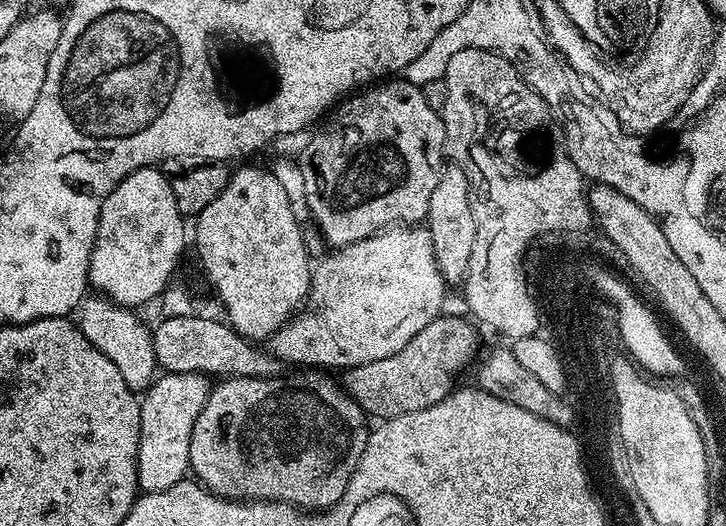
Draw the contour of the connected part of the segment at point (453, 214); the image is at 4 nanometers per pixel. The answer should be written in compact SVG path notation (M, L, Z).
M446 170L439 185L434 186L434 194L430 196L426 227L434 246L434 258L438 262L438 270L445 285L463 285L470 253L474 250L474 214L470 210L470 182L466 182L462 172Z

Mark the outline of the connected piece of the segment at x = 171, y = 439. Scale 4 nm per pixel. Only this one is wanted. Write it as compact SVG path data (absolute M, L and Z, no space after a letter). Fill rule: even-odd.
M164 372L157 375L143 393L140 400L140 441L136 459L141 493L170 490L174 482L189 475L190 434L194 430L194 422L198 422L198 414L202 414L202 406L206 406L209 391L210 380L203 372Z

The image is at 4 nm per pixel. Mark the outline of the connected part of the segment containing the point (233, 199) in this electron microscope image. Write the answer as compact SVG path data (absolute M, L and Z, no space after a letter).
M265 167L240 168L237 172L235 169L229 175L226 190L195 217L196 252L200 255L200 264L209 282L216 287L217 298L224 303L223 315L227 323L246 340L267 341L300 311L308 298L314 264L304 241L304 228L296 221L296 216L297 209L293 208L281 183Z

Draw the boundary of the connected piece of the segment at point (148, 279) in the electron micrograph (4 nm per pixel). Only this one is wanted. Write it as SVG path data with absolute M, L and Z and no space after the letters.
M156 166L139 168L118 182L115 190L104 199L88 267L88 283L99 295L133 310L139 309L139 304L148 304L152 299L155 301L168 288L172 271L179 266L180 255L184 252L186 220L174 202L171 179L167 175L164 177L160 170Z

